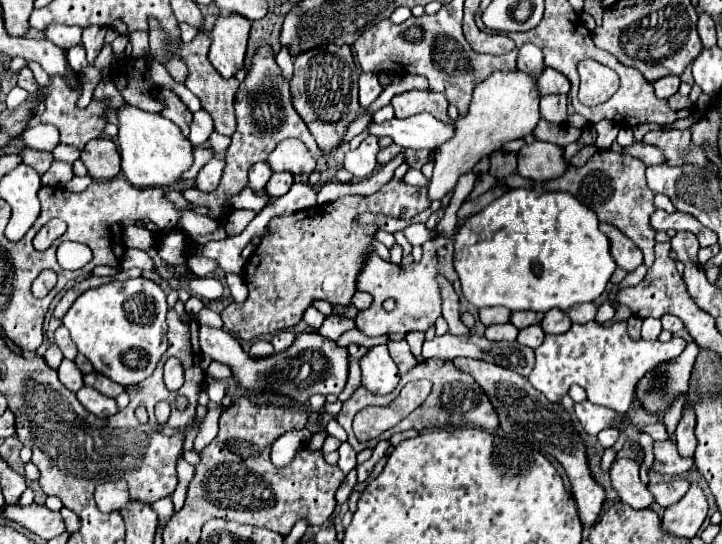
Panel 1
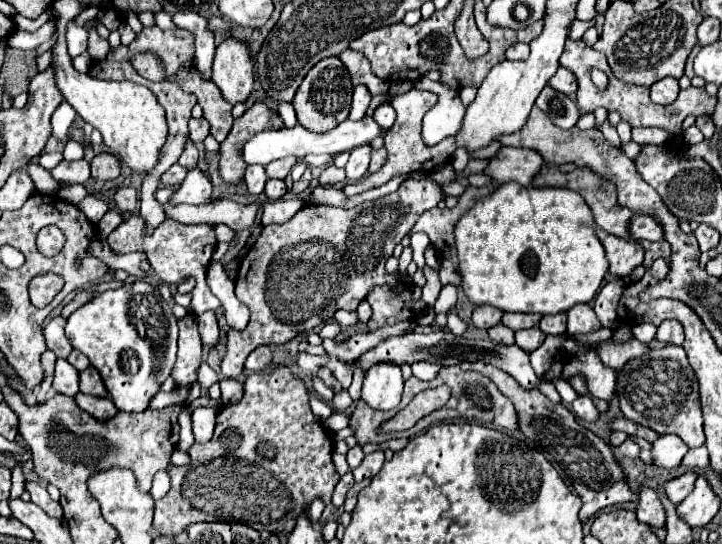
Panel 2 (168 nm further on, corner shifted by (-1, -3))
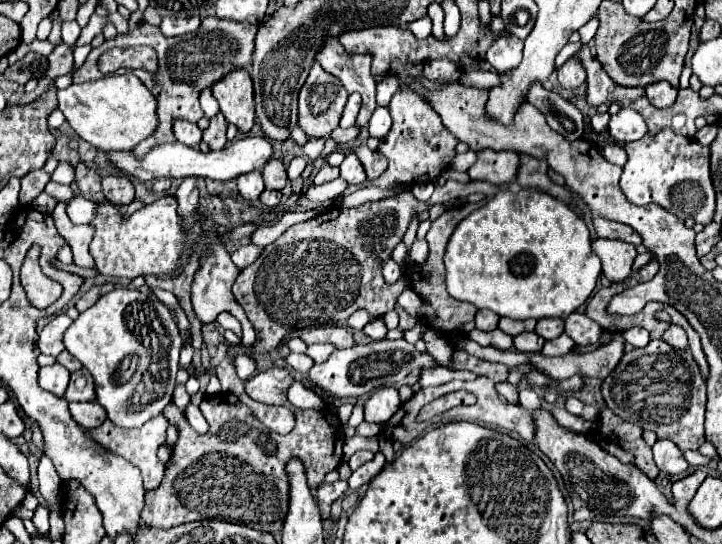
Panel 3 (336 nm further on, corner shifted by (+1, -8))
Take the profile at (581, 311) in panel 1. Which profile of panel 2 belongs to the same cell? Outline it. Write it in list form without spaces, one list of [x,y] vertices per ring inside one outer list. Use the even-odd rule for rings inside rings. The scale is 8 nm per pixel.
[[[575,305],[573,309],[567,311],[567,333],[577,335],[577,333],[591,333],[601,327],[595,311],[591,305]]]

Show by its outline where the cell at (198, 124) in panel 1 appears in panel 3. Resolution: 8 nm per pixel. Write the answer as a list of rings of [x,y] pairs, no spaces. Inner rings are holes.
[[[173,120],[173,134],[175,138],[185,144],[185,146],[197,146],[201,142],[201,130],[197,124],[187,122],[187,120]]]

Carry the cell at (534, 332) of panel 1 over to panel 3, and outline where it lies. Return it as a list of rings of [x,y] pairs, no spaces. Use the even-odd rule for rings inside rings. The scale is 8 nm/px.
[[[521,332],[517,336],[513,336],[513,344],[515,344],[515,350],[519,352],[541,352],[545,340],[541,336],[537,336],[535,332]]]

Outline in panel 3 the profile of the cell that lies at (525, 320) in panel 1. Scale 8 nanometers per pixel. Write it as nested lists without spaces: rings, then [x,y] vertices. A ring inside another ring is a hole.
[[[501,318],[499,320],[499,328],[509,334],[509,336],[517,336],[521,332],[527,332],[527,330],[533,330],[535,328],[535,322],[537,320],[511,320],[511,318]]]

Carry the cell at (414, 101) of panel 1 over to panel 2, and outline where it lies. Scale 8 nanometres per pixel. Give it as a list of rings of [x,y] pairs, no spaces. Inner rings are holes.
[[[411,89],[409,93],[405,95],[399,95],[391,101],[393,109],[397,111],[397,119],[395,119],[395,125],[391,127],[391,135],[387,135],[385,139],[385,149],[389,151],[389,159],[387,163],[377,171],[377,173],[371,173],[369,177],[365,177],[363,181],[357,181],[357,183],[347,183],[341,187],[341,191],[345,195],[357,195],[361,191],[367,191],[367,189],[373,189],[373,187],[381,187],[383,183],[387,183],[389,179],[393,179],[395,175],[403,175],[403,173],[411,173],[411,171],[423,171],[423,173],[429,173],[429,169],[433,169],[437,163],[447,163],[451,161],[451,155],[455,151],[455,141],[451,137],[439,141],[437,145],[429,147],[423,143],[421,139],[421,123],[423,123],[423,115],[439,101],[439,97],[431,91],[419,91],[419,89]]]

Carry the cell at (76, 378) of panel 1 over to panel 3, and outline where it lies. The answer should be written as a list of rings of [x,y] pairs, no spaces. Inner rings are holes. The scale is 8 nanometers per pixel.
[[[61,364],[39,368],[39,386],[55,396],[65,396],[65,388],[69,384],[69,372]]]

